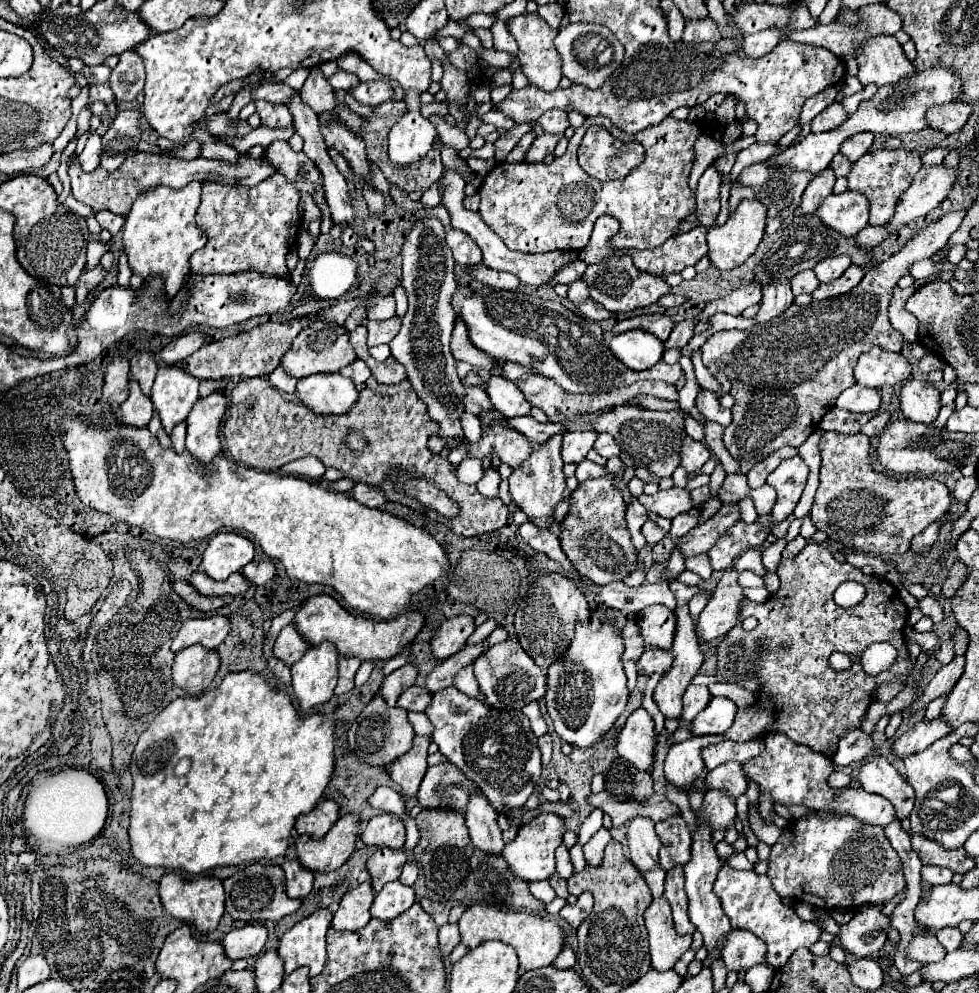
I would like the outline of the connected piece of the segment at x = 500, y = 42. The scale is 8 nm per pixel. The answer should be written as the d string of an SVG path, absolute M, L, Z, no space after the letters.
M498 20L494 26L492 26L492 34L494 34L494 48L496 50L506 50L506 52L512 52L516 56L518 52L518 46L516 46L516 40L514 36L508 32L506 24L502 20Z

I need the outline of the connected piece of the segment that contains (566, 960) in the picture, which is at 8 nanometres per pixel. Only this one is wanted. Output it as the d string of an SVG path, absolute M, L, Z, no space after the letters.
M564 946L564 950L562 950L562 952L558 954L558 958L554 960L554 966L556 966L556 968L572 968L574 962L576 962L576 956L574 956L572 948L570 948L570 946Z

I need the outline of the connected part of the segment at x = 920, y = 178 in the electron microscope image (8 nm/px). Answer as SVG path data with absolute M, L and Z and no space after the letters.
M942 164L922 166L910 188L902 194L900 202L896 204L896 214L888 222L890 232L896 232L910 220L926 216L936 206L940 206L948 192L952 190L952 186L956 184L958 170L960 168L948 168Z

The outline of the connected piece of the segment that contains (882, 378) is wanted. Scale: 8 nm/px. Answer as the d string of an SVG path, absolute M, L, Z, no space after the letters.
M872 348L858 358L854 376L862 386L884 388L896 386L908 380L912 374L912 362L904 354L890 354L880 348Z

